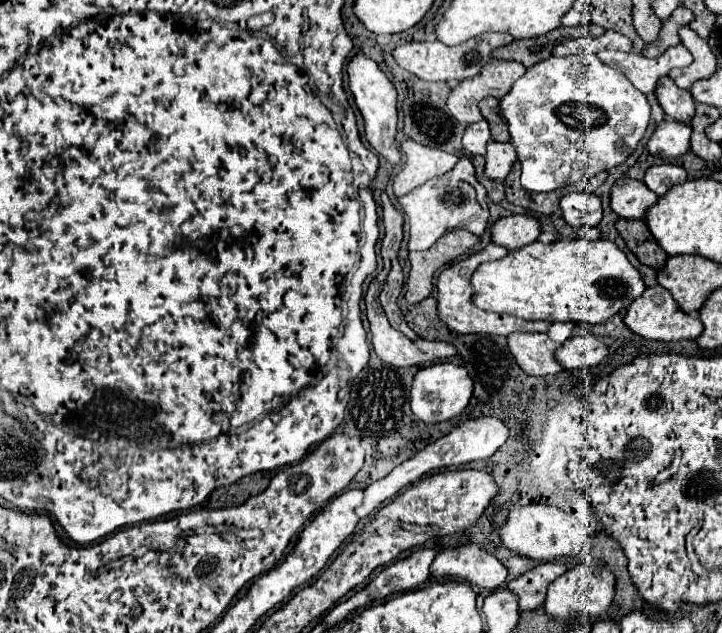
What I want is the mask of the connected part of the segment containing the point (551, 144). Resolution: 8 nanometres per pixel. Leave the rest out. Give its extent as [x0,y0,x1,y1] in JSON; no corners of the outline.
[499,53,651,193]

